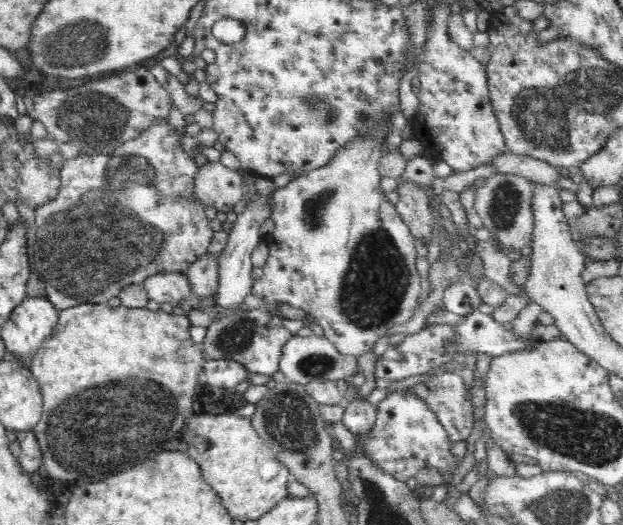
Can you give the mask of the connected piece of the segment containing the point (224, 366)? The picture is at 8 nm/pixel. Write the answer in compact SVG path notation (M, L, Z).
M208 359L203 369L210 385L226 389L238 386L247 379L248 375L246 368L234 360Z

